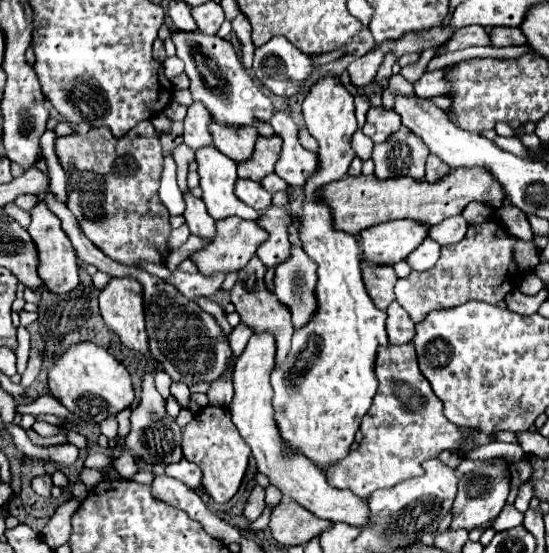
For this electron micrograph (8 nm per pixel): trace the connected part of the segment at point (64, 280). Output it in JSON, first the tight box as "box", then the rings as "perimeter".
{"box":[28,199,78,293],"perimeter":[[[42,199],[30,209],[30,215],[32,215],[32,221],[30,221],[28,233],[38,247],[38,259],[40,259],[38,275],[42,277],[44,285],[52,293],[72,291],[78,285],[78,259],[76,259],[74,247],[70,245],[70,239],[66,237],[66,233],[62,233],[62,223],[58,221],[58,217],[54,217],[54,213],[50,213],[50,207]]]}

